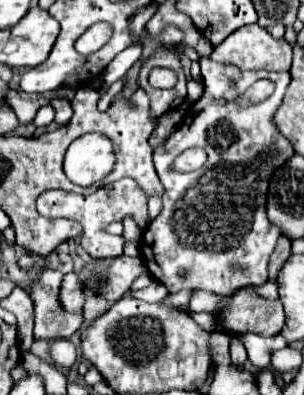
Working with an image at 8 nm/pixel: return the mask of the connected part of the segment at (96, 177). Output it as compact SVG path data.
M79 138L65 154L65 174L79 186L103 180L115 166L113 142L109 138Z

